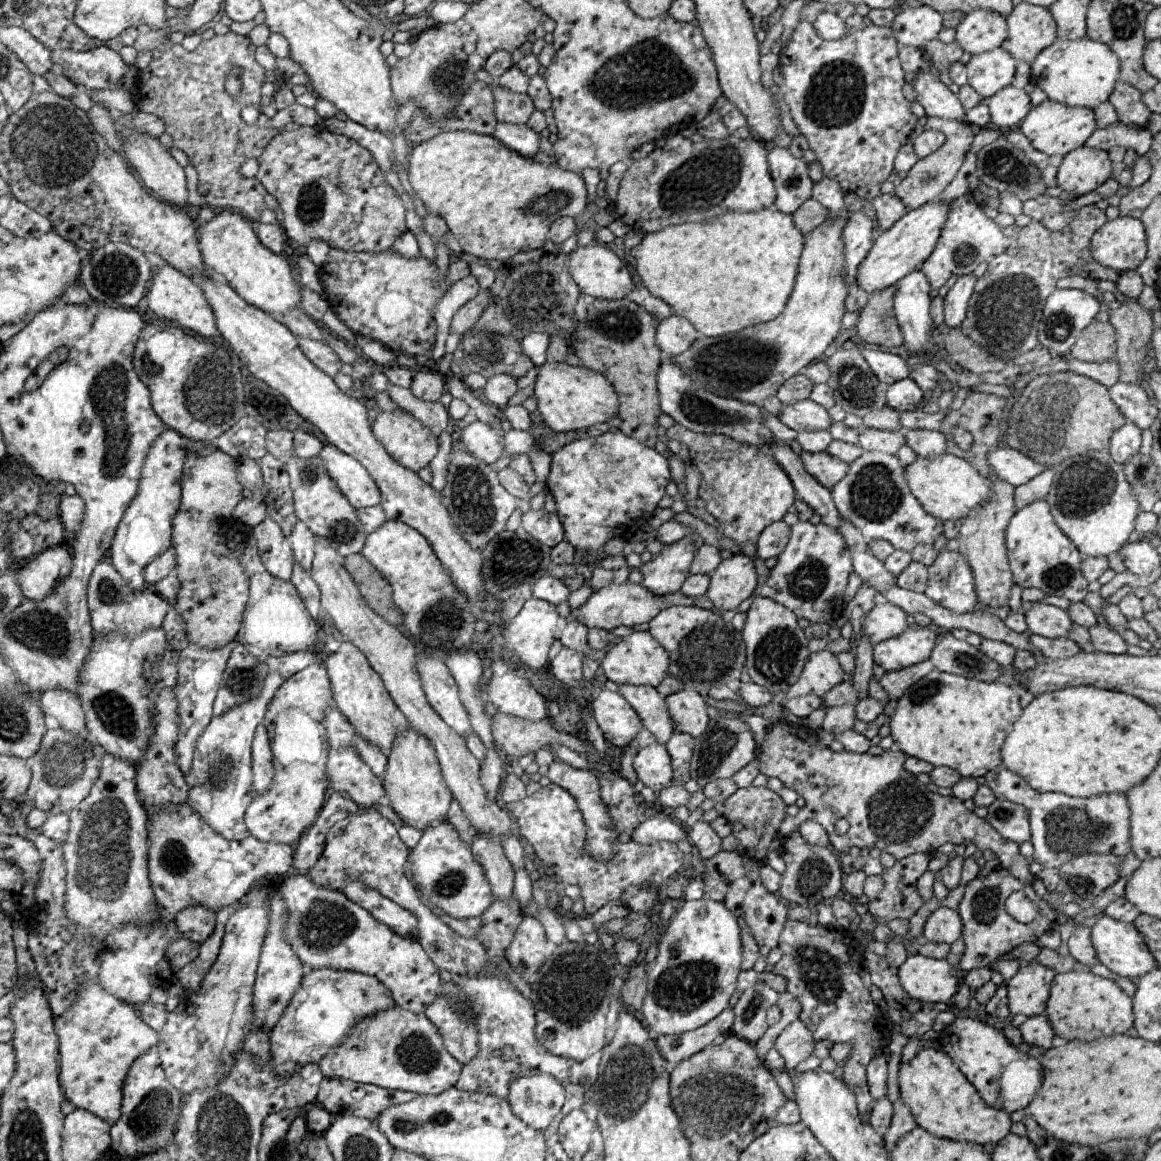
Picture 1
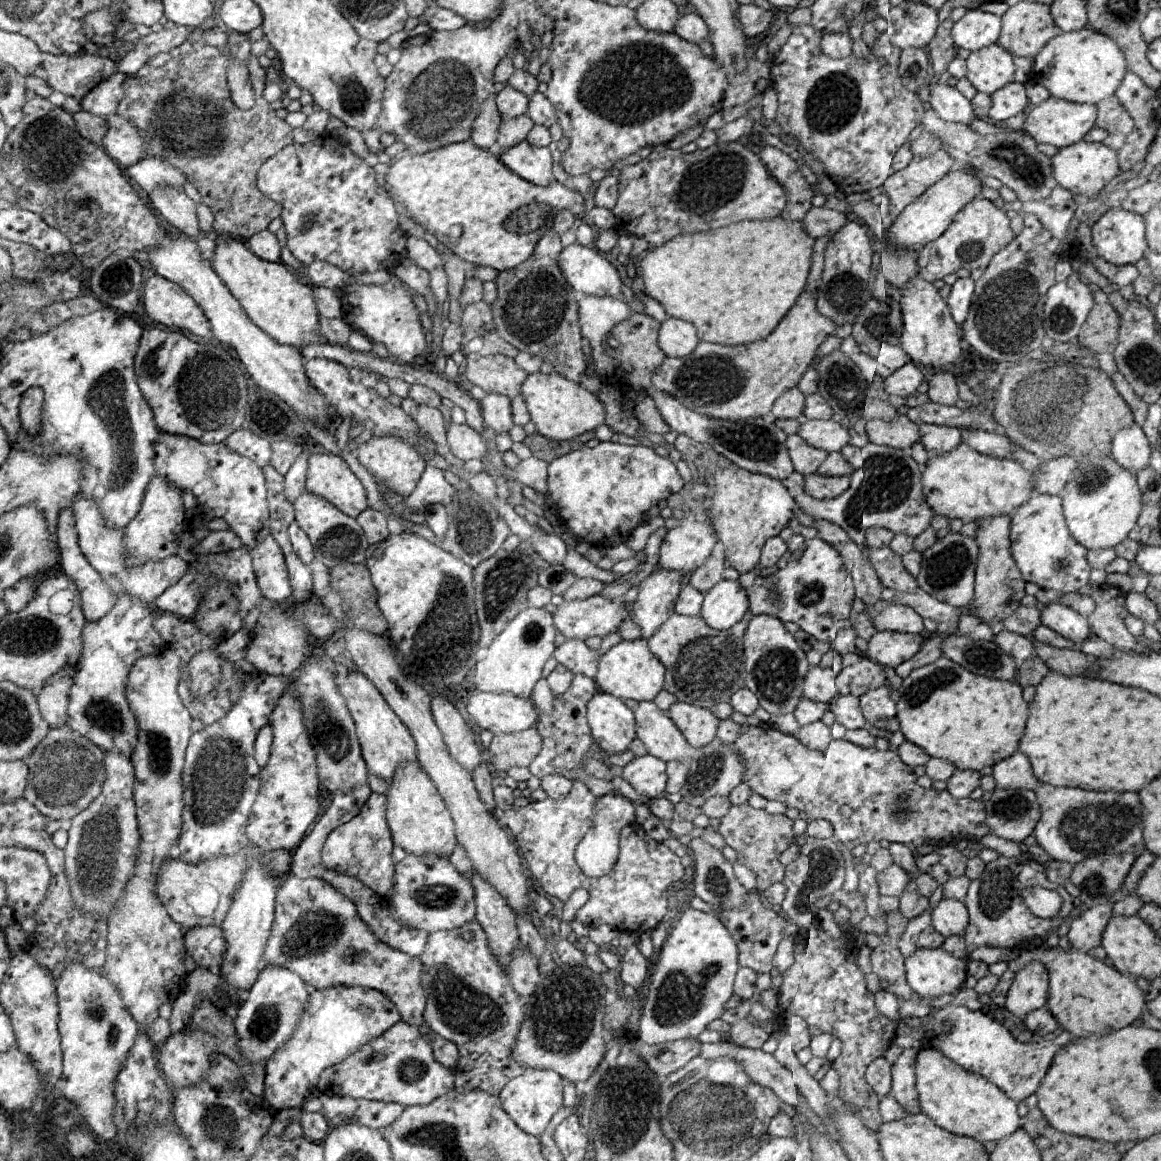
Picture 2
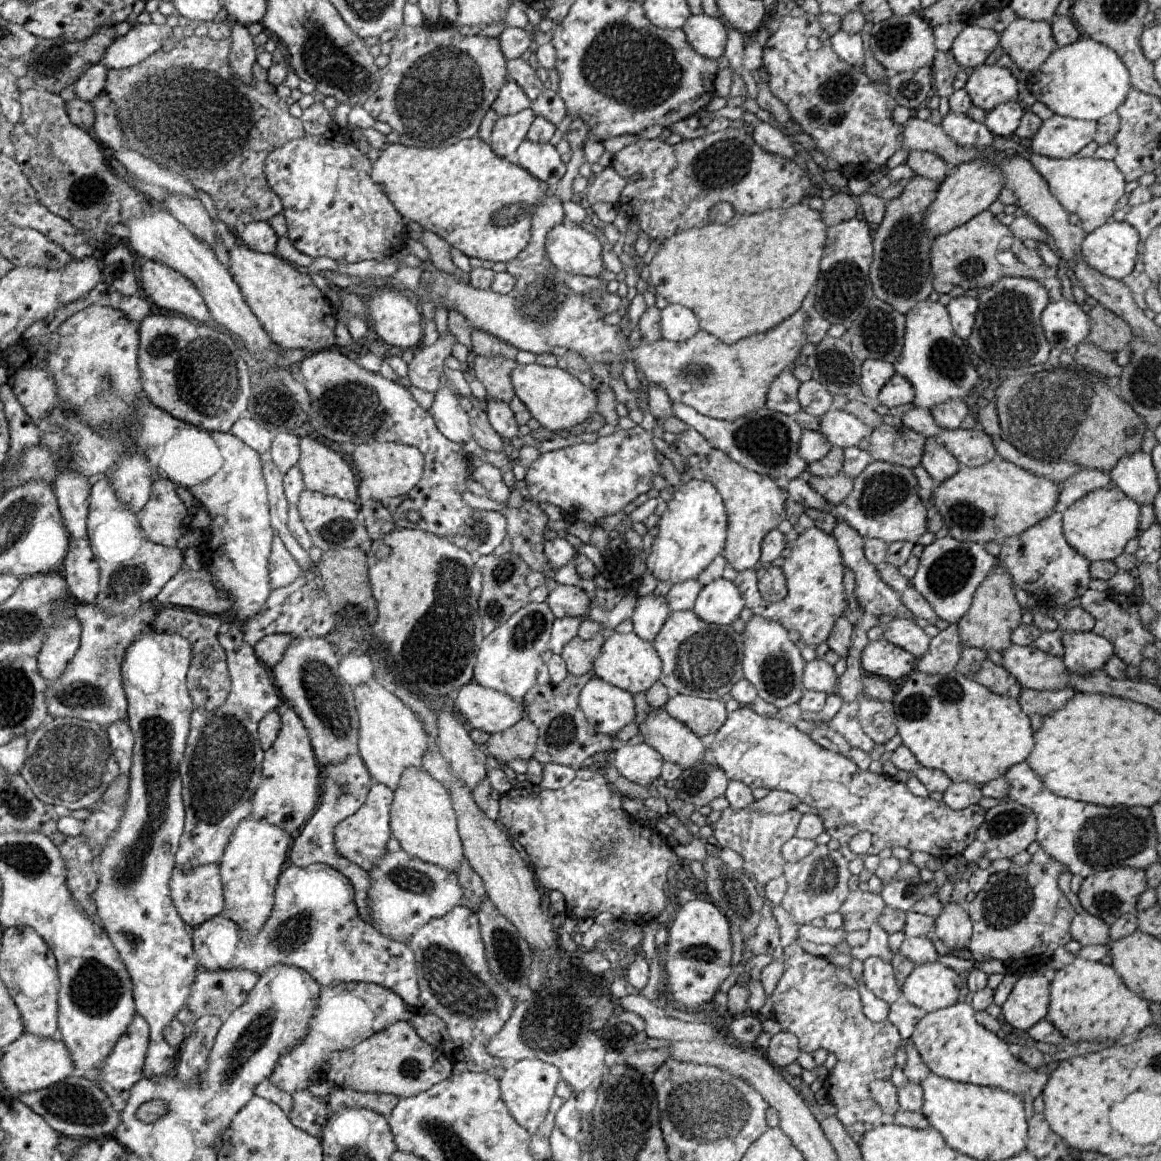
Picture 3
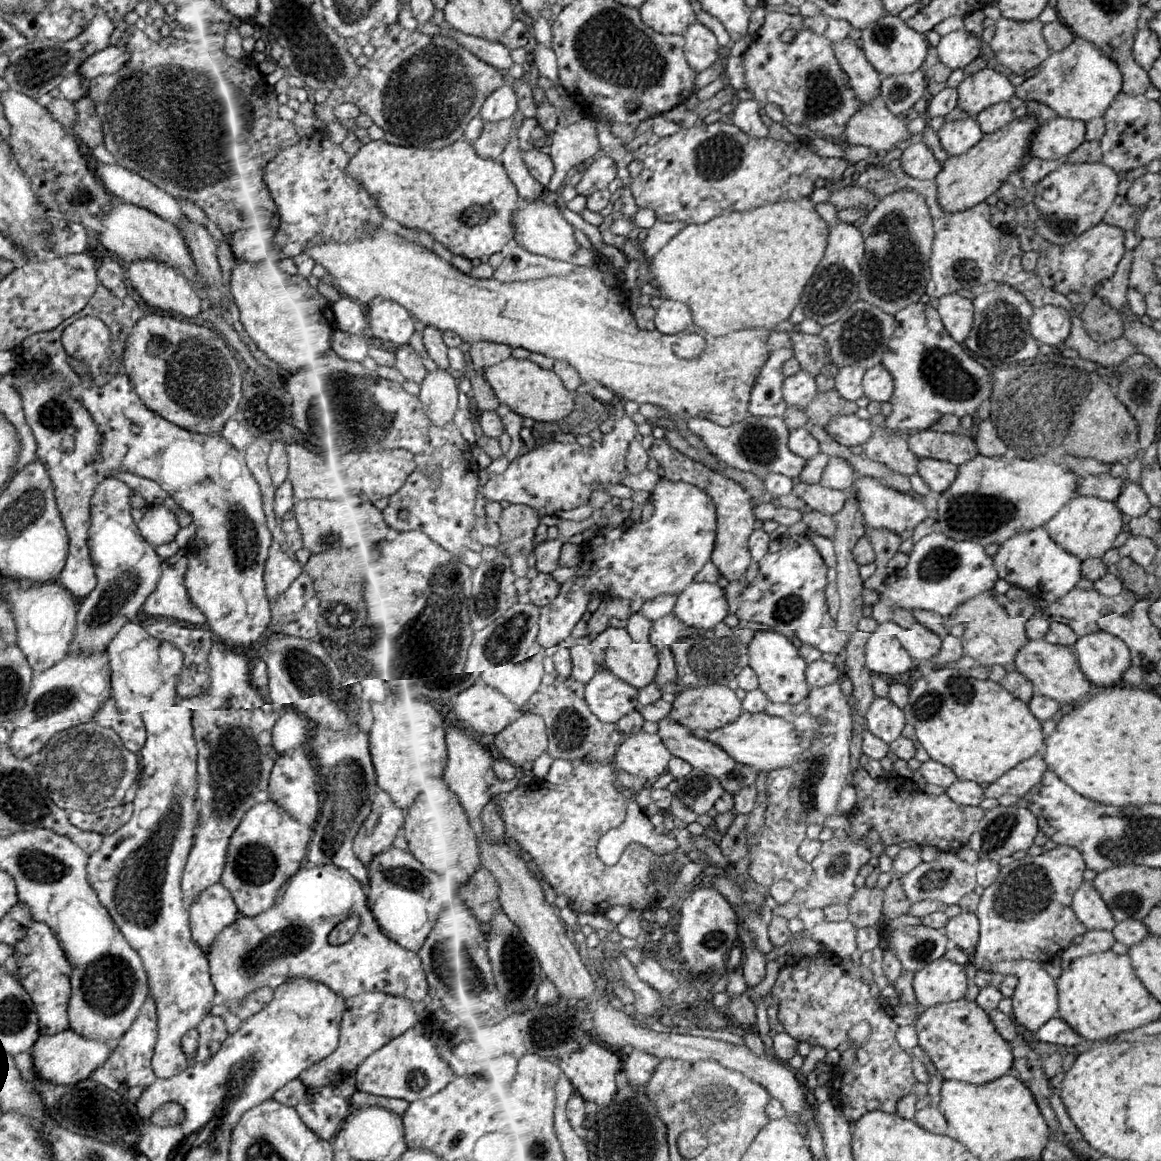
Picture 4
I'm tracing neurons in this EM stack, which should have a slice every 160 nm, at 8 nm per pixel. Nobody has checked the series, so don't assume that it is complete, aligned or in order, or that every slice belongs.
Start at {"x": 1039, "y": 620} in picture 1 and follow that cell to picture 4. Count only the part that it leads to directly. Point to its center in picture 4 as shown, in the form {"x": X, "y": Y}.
{"x": 1104, "y": 658}

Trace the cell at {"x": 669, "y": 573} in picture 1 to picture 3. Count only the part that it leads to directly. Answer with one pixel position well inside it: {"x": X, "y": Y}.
{"x": 650, "y": 613}

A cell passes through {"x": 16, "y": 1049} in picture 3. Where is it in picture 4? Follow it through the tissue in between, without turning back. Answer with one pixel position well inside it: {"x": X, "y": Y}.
{"x": 68, "y": 1059}

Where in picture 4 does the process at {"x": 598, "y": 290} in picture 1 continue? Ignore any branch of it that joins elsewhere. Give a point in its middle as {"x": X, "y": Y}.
{"x": 544, "y": 233}

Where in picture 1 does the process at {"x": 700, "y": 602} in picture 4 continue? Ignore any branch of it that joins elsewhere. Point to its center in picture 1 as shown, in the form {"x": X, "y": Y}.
{"x": 733, "y": 582}

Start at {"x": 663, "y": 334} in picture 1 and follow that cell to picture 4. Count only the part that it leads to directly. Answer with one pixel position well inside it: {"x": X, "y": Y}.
{"x": 672, "y": 317}

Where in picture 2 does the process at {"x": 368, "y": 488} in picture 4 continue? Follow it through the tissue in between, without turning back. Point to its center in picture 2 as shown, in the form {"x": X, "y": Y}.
{"x": 397, "y": 465}

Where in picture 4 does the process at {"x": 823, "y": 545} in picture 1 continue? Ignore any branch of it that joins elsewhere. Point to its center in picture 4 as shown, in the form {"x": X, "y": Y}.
{"x": 788, "y": 593}

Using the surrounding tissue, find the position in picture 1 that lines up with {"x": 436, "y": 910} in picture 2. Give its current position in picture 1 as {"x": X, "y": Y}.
{"x": 437, "y": 900}

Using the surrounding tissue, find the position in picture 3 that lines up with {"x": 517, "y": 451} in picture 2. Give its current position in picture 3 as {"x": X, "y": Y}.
{"x": 518, "y": 441}

